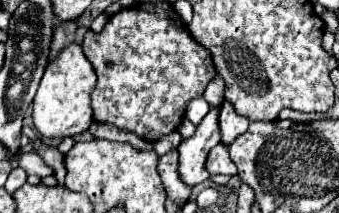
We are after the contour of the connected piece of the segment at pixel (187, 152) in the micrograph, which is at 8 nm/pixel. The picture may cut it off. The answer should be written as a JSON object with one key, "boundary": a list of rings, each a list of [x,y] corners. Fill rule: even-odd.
{"boundary":[[[212,107],[208,115],[198,123],[196,133],[190,139],[184,139],[178,147],[180,175],[186,185],[198,185],[210,177],[206,171],[206,155],[216,143],[220,143],[218,109],[220,107]]]}

